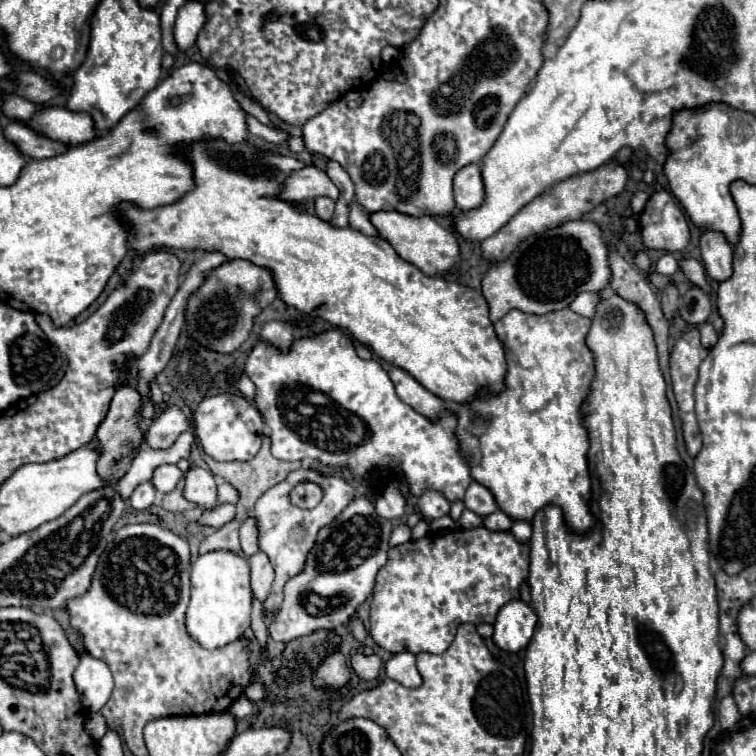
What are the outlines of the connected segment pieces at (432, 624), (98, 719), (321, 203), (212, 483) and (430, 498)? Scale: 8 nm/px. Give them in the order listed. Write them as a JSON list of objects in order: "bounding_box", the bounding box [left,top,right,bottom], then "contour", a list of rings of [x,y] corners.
[{"bounding_box":[370,528,530,654],"contour":[[[478,528],[472,532],[462,532],[462,538],[454,540],[454,536],[446,534],[428,534],[422,540],[412,540],[406,544],[400,544],[396,548],[388,550],[388,562],[384,568],[380,568],[378,576],[376,576],[376,586],[374,586],[374,596],[372,596],[372,608],[370,608],[370,636],[372,640],[382,646],[384,650],[398,654],[398,652],[412,652],[412,654],[420,654],[420,652],[430,652],[430,654],[442,654],[446,652],[446,648],[450,646],[450,642],[454,640],[454,634],[458,630],[460,624],[470,622],[470,624],[494,624],[498,610],[510,602],[520,598],[520,584],[526,582],[528,578],[528,564],[530,564],[530,548],[528,544],[520,544],[510,532],[488,532],[486,528]]]},{"bounding_box":[86,712,108,740],"contour":[[[100,712],[88,716],[86,732],[88,732],[94,740],[100,740],[100,738],[106,734],[106,730],[108,730],[108,728],[106,728],[106,720],[104,720],[104,716],[102,716]]]},{"bounding_box":[314,198,334,220],"contour":[[[316,198],[314,200],[314,208],[316,208],[316,216],[322,220],[330,220],[334,214],[334,200],[330,198]]]},{"bounding_box":[186,468,218,510],"contour":[[[190,468],[186,472],[186,500],[198,504],[204,510],[212,510],[218,504],[216,496],[216,480],[210,470],[204,468]]]},{"bounding_box":[418,490,450,522],"contour":[[[428,490],[418,498],[418,508],[420,508],[422,518],[430,522],[430,520],[446,516],[450,512],[450,502],[440,492]]]}]

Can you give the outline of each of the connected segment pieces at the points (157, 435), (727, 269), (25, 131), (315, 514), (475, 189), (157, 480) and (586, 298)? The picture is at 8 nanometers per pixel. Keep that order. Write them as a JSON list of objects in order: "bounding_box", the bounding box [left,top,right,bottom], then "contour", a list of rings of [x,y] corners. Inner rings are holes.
[{"bounding_box":[146,406,190,448],"contour":[[[168,406],[150,426],[146,434],[146,444],[150,448],[170,448],[176,438],[190,430],[190,424],[178,406]]]},{"bounding_box":[700,232,734,282],"contour":[[[702,232],[700,250],[702,250],[702,260],[704,260],[704,266],[706,266],[706,274],[714,282],[722,282],[722,280],[728,280],[732,276],[734,250],[722,234]]]},{"bounding_box":[4,122,68,158],"contour":[[[12,122],[4,128],[4,134],[8,140],[12,140],[20,152],[24,152],[30,158],[52,158],[58,154],[64,154],[68,150],[68,146],[64,142],[58,140],[50,140],[46,136],[42,136],[40,132],[32,130],[30,126],[26,126],[24,122]]]},{"bounding_box":[254,470,354,614],"contour":[[[294,470],[284,482],[276,484],[274,488],[270,488],[254,506],[254,516],[258,520],[258,530],[260,530],[260,550],[268,554],[274,570],[276,570],[276,580],[272,584],[270,596],[264,600],[264,608],[270,614],[276,614],[282,606],[282,590],[286,580],[294,578],[298,572],[302,572],[304,564],[306,564],[306,556],[310,552],[310,548],[316,544],[318,532],[320,528],[324,528],[326,524],[332,524],[336,520],[336,516],[352,502],[354,498],[354,488],[350,484],[346,484],[342,478],[336,476],[322,476],[314,470]],[[298,482],[314,482],[322,488],[324,498],[322,502],[312,508],[312,510],[302,510],[298,506],[290,504],[290,492],[294,490],[294,486]]]},{"bounding_box":[454,164,484,212],"contour":[[[468,164],[458,170],[454,176],[454,198],[456,208],[462,212],[470,212],[480,208],[484,202],[484,182],[480,174],[480,164]]]},{"bounding_box":[152,464,182,494],"contour":[[[162,464],[152,474],[152,484],[160,494],[168,494],[176,488],[176,484],[182,478],[182,470],[174,464]]]},{"bounding_box":[570,294,604,318],"contour":[[[580,294],[572,304],[570,304],[570,308],[574,310],[574,312],[578,312],[580,316],[588,316],[588,318],[592,318],[594,314],[596,314],[596,306],[600,304],[600,300],[604,300],[604,296],[600,296],[600,294]]]}]

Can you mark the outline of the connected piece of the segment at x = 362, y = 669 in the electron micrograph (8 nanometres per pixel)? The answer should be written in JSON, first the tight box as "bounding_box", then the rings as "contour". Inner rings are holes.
{"bounding_box":[352,656,382,680],"contour":[[[368,656],[368,662],[352,662],[352,668],[362,680],[374,680],[382,668],[382,660],[378,656]]]}

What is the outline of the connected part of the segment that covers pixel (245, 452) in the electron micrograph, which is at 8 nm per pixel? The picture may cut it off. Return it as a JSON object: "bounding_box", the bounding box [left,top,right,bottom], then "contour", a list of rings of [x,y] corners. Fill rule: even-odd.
{"bounding_box":[194,394,264,462],"contour":[[[218,394],[204,398],[194,410],[194,434],[200,440],[204,452],[214,460],[246,462],[258,454],[264,438],[264,420],[250,400],[234,394]]]}

